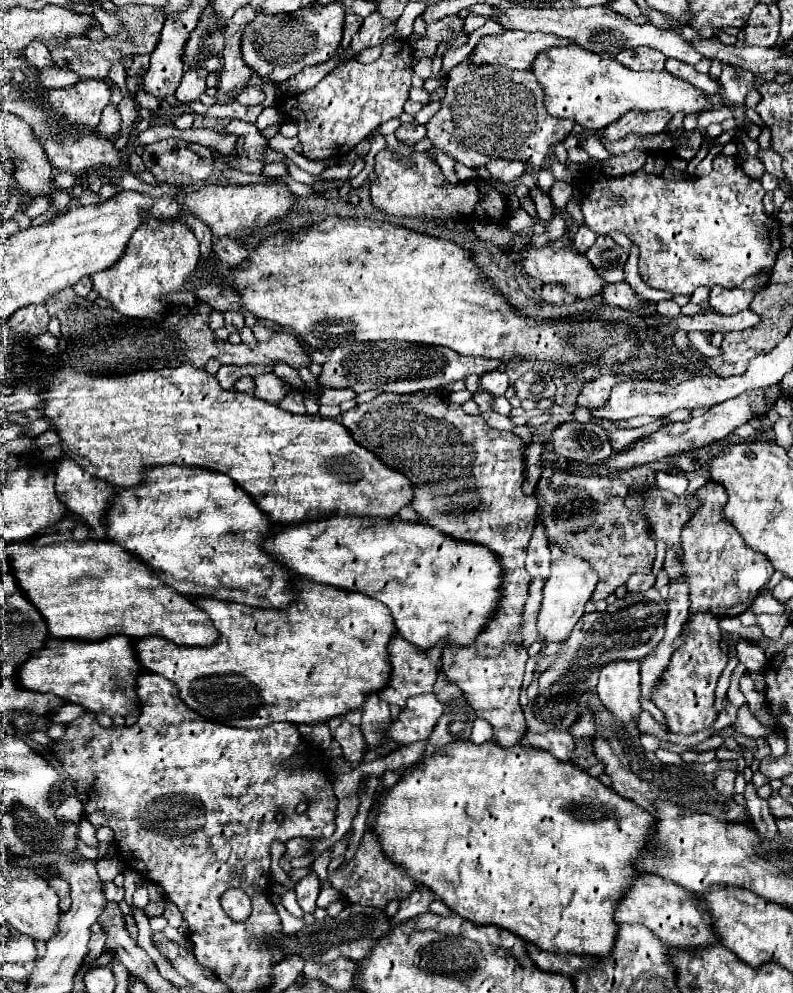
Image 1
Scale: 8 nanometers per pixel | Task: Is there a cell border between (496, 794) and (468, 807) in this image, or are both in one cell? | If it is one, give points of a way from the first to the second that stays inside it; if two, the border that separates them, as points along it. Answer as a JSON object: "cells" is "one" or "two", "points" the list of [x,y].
{"cells":"one","points":[[479,792]]}

